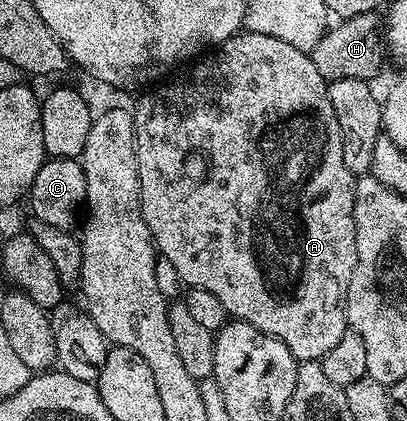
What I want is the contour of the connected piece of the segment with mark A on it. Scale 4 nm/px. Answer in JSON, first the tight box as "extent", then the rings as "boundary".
{"extent":[132,30,357,362],"boundary":[[[247,30],[232,35],[204,57],[198,58],[193,65],[186,75],[178,79],[170,78],[165,81],[170,83],[162,82],[157,85],[162,87],[154,91],[146,90],[146,95],[138,101],[137,107],[132,108],[133,136],[137,138],[141,212],[143,221],[147,221],[153,246],[160,258],[175,265],[175,273],[179,273],[186,288],[207,289],[207,293],[212,293],[221,302],[226,316],[239,323],[255,325],[255,329],[283,341],[283,345],[287,345],[287,349],[291,349],[293,356],[300,362],[319,361],[331,353],[331,348],[347,329],[345,298],[357,260],[353,216],[355,177],[347,165],[343,165],[343,137],[335,109],[331,109],[329,83],[321,76],[319,69],[315,69],[312,54],[295,49],[295,45],[287,45],[287,41],[279,41],[279,37],[267,37],[267,33]]]}

